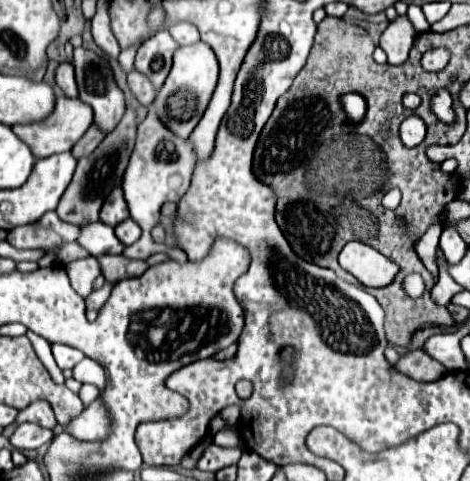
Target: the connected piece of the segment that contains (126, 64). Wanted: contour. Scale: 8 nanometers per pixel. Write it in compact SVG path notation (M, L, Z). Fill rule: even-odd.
M133 46L133 48L123 50L123 52L119 54L119 64L121 64L123 72L127 72L127 74L133 70L133 58L135 58L135 52L137 52L137 48Z

